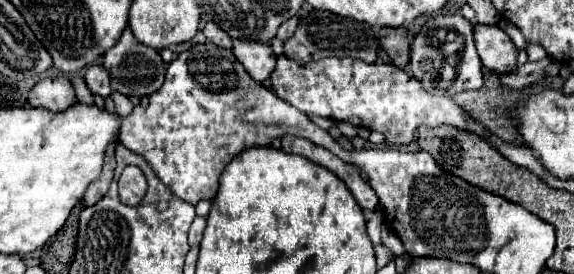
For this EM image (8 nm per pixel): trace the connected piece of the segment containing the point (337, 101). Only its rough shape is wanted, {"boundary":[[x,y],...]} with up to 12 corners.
{"boundary":[[276,60],[294,108],[410,144],[420,126],[466,130],[452,98],[408,68]]}

